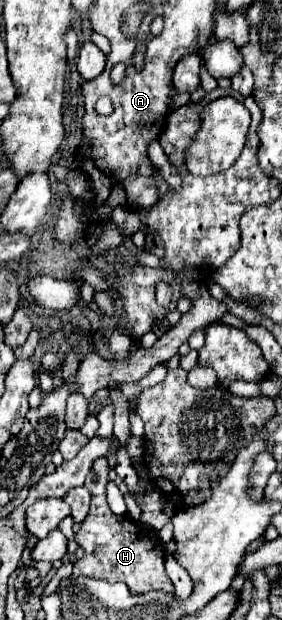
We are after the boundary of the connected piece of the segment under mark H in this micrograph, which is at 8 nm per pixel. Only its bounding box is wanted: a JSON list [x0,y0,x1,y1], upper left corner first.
[74,458,174,594]

